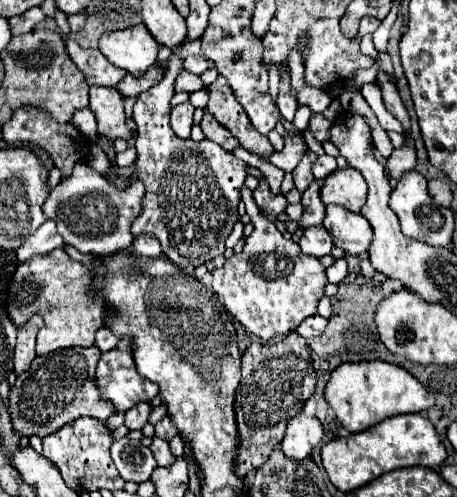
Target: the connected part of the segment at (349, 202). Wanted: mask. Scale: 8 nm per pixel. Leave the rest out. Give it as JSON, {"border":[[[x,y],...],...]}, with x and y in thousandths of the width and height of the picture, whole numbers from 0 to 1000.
{"border":[[[772,336],[742,340],[707,364],[702,400],[711,412],[746,412],[772,429],[786,429],[803,404],[803,368]]]}

